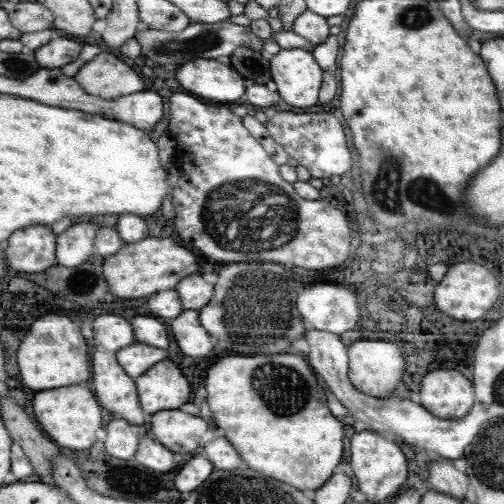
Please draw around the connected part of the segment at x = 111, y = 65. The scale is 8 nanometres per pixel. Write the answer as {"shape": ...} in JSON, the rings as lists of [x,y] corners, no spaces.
{"shape":[[[102,52],[100,56],[96,57],[96,60],[82,65],[80,67],[80,74],[76,78],[80,80],[84,90],[92,93],[92,95],[112,100],[146,90],[144,80],[136,74],[136,71],[136,68],[124,61],[124,58],[121,60],[114,53]]]}

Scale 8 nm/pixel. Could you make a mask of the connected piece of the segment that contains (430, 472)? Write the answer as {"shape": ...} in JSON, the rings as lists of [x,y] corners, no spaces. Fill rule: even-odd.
{"shape":[[[436,460],[430,464],[430,468],[425,471],[428,482],[438,490],[438,492],[446,492],[448,496],[454,496],[456,500],[466,499],[468,494],[468,475],[466,472],[460,472],[450,460]]]}

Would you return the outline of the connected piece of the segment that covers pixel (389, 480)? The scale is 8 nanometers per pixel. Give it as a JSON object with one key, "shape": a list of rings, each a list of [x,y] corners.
{"shape":[[[368,430],[354,434],[350,444],[350,466],[360,484],[360,492],[366,494],[366,500],[370,502],[382,502],[386,498],[393,498],[402,488],[402,484],[408,478],[408,460],[398,444],[384,440],[382,436],[376,436]]]}

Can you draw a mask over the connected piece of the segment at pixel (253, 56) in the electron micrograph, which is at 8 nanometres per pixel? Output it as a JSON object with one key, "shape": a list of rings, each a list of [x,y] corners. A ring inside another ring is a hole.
{"shape":[[[248,45],[240,46],[232,52],[232,68],[240,72],[240,75],[248,77],[250,82],[264,84],[272,80],[270,61],[260,51],[254,51]]]}

